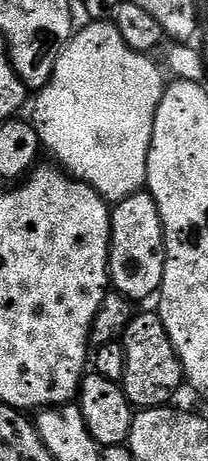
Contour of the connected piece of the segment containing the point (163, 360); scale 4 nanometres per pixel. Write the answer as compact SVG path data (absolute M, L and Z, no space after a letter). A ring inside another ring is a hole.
M134 313L133 319L127 324L123 335L125 348L125 371L120 385L123 387L127 400L134 408L152 410L154 406L163 406L172 403L173 393L183 386L181 373L181 361L171 344L171 336L167 336L167 328L163 328L163 320L160 313L141 314Z

